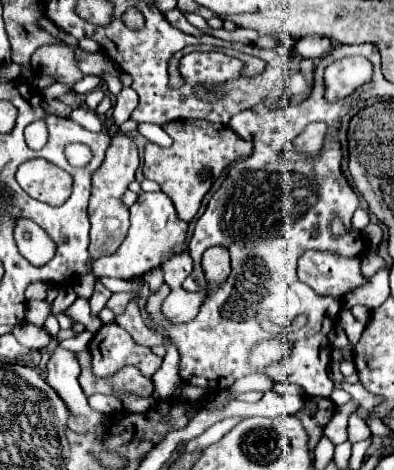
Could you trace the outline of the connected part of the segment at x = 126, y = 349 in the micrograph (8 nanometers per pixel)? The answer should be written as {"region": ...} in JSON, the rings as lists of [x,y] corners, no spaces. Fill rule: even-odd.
{"region":[[[117,323],[103,325],[93,335],[89,351],[93,355],[93,373],[97,377],[111,377],[127,365],[135,365],[145,377],[151,377],[163,361],[149,347],[137,345]]]}

